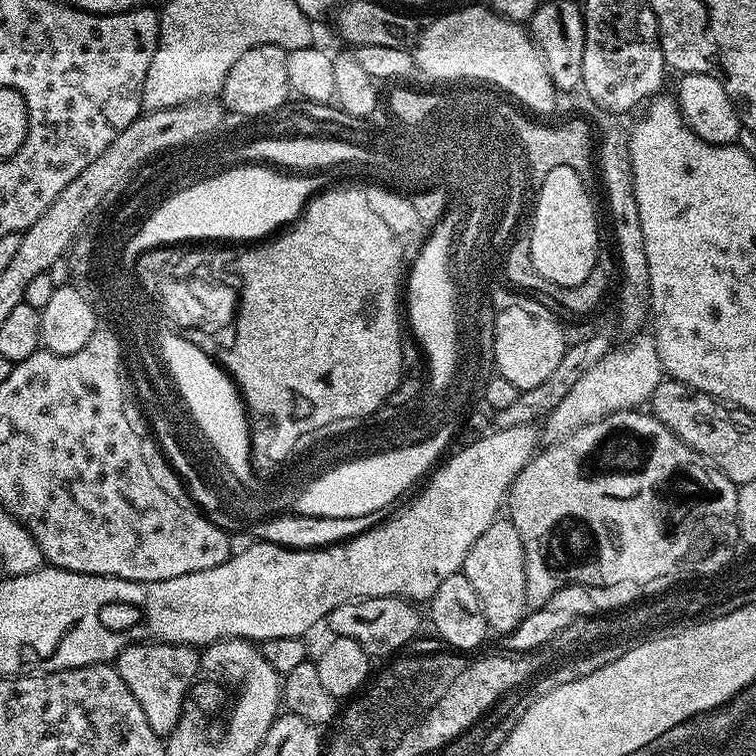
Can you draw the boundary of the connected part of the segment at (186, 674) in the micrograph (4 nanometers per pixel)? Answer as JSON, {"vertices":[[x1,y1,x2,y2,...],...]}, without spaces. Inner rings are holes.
{"vertices":[[148,642,152,644,125,643,124,647,114,656,114,667,117,674,130,686,130,694,138,698,138,706,142,706,142,714,146,714,146,722,161,737,166,738,178,726,178,718,182,714,184,700,188,697,188,690,192,687,201,671,201,653,195,647,187,644,165,644,163,642]]}

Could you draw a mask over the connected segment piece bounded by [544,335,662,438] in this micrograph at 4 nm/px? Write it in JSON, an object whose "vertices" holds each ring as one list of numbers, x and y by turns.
{"vertices":[[651,335,636,336,625,348,613,347,594,366,577,376,568,386,568,393,551,405,552,413,544,424,548,438,563,438,595,420,615,412,630,412,651,401,654,390,662,379,656,341]]}

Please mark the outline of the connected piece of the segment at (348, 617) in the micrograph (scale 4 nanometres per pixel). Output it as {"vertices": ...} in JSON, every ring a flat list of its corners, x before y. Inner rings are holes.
{"vertices":[[363,596,360,600,348,600,328,613,326,625,333,637,350,638,361,644,369,657,388,656,399,653,420,632,420,616,415,603,399,596]]}

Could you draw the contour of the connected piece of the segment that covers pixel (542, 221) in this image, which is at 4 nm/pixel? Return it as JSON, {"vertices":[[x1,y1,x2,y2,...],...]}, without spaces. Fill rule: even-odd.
{"vertices":[[554,166,540,180,542,192,534,196,536,209,530,212,531,232,526,247,534,262,534,270,542,274,552,284,558,286,578,286,591,272,597,271,596,255,600,252,600,228,596,225,596,208,592,205,592,196,588,193,589,185,570,166]]}

